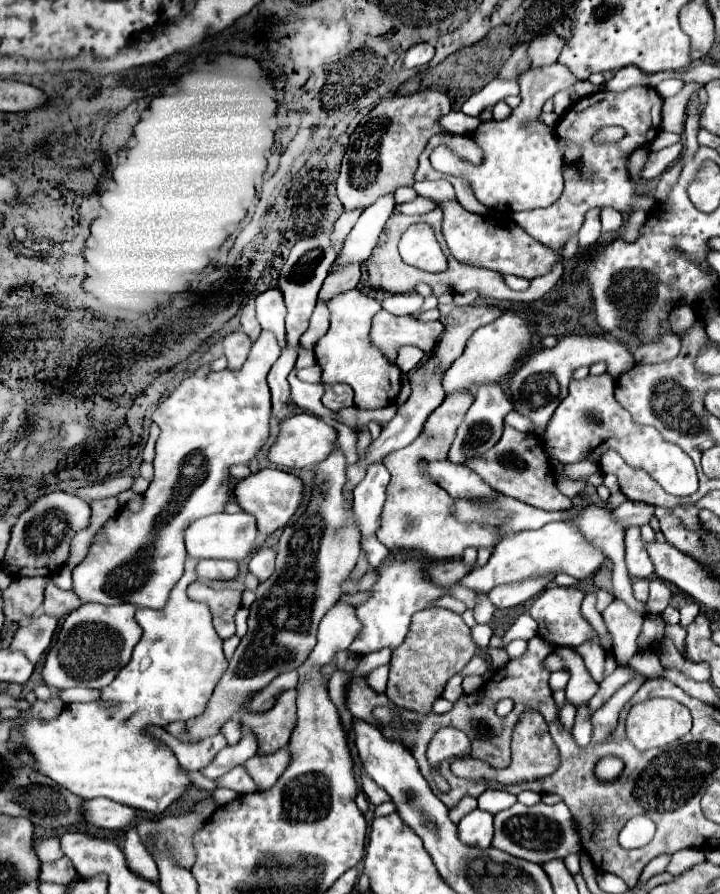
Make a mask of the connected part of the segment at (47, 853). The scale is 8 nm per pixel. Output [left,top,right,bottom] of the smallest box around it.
[35,836,61,862]

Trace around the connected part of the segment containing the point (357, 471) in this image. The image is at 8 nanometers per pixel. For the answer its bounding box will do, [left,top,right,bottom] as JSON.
[345,360,445,494]

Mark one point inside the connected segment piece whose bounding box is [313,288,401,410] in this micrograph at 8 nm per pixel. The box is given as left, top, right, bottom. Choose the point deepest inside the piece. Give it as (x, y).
(345, 354)

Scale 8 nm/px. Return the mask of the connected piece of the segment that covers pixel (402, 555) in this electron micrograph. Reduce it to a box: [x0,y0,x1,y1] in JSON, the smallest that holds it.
[349,552,451,656]

